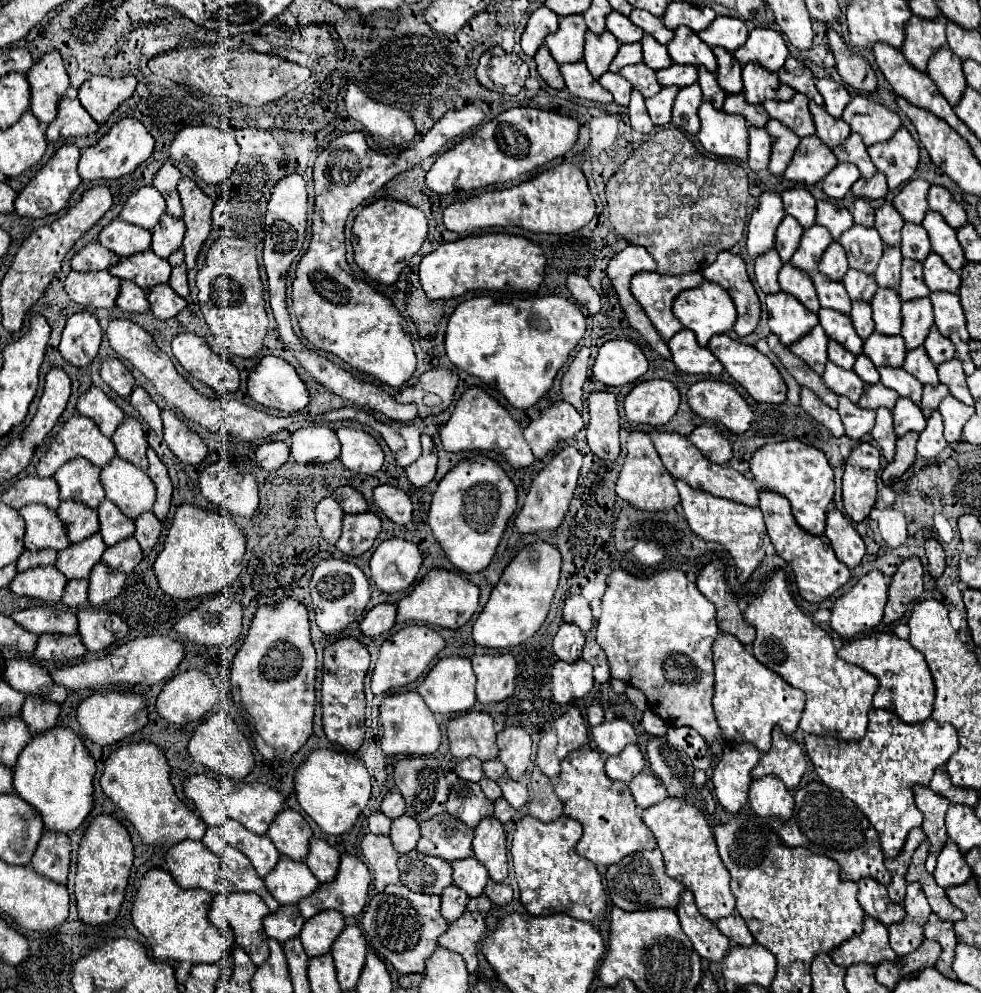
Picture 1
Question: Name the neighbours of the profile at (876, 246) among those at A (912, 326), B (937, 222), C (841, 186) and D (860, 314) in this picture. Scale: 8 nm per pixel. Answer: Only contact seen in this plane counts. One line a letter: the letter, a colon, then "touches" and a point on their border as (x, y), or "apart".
A: apart
B: apart
C: apart
D: apart

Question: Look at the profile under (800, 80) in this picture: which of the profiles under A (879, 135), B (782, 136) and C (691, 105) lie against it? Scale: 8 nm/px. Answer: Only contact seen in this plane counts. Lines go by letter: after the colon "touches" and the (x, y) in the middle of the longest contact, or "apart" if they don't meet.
A: apart
B: apart
C: apart

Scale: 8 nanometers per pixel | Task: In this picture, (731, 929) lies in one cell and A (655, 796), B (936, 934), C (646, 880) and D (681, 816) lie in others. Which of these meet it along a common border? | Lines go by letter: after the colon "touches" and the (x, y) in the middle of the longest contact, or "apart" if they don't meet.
A: apart
B: apart
C: apart
D: touches (725, 916)

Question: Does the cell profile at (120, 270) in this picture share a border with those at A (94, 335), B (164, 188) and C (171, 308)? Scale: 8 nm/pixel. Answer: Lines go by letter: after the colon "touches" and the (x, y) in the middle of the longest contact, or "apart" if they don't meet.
A: apart
B: apart
C: touches (157, 285)

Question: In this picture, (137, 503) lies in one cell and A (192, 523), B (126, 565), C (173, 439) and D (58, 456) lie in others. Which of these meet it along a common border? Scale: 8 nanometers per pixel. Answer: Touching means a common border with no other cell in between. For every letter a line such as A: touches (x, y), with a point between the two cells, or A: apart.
A: apart
B: apart
C: apart
D: touches (109, 462)

